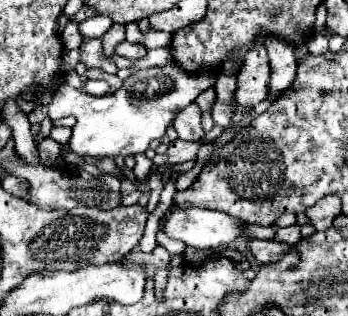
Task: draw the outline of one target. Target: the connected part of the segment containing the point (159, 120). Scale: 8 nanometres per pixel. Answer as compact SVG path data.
M178 64L162 66L162 68L146 68L132 72L130 78L124 80L122 88L106 96L90 96L68 84L60 86L54 92L54 98L48 106L48 116L62 118L74 116L78 122L74 126L74 134L70 140L70 150L80 156L130 156L138 152L146 152L152 140L164 138L166 130L174 124L178 110L184 110L192 104L204 90L214 86L214 70L202 74L186 74Z

